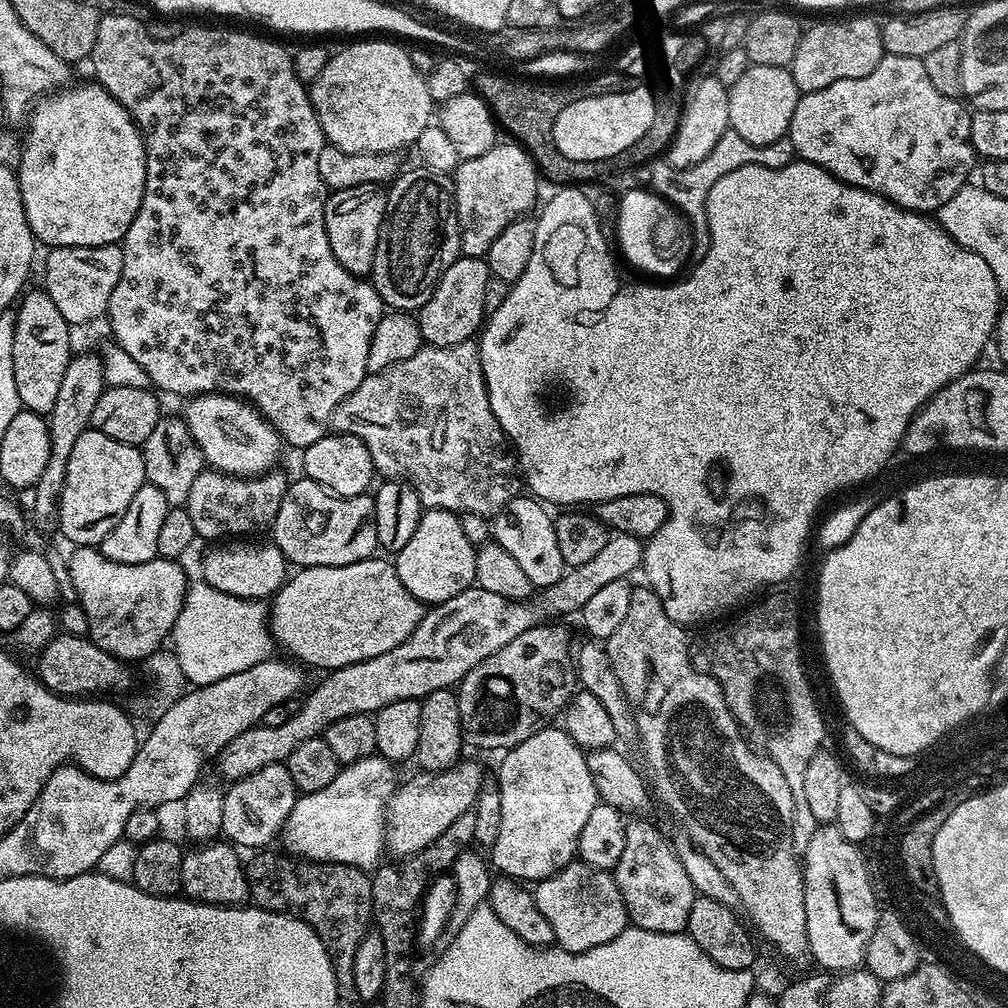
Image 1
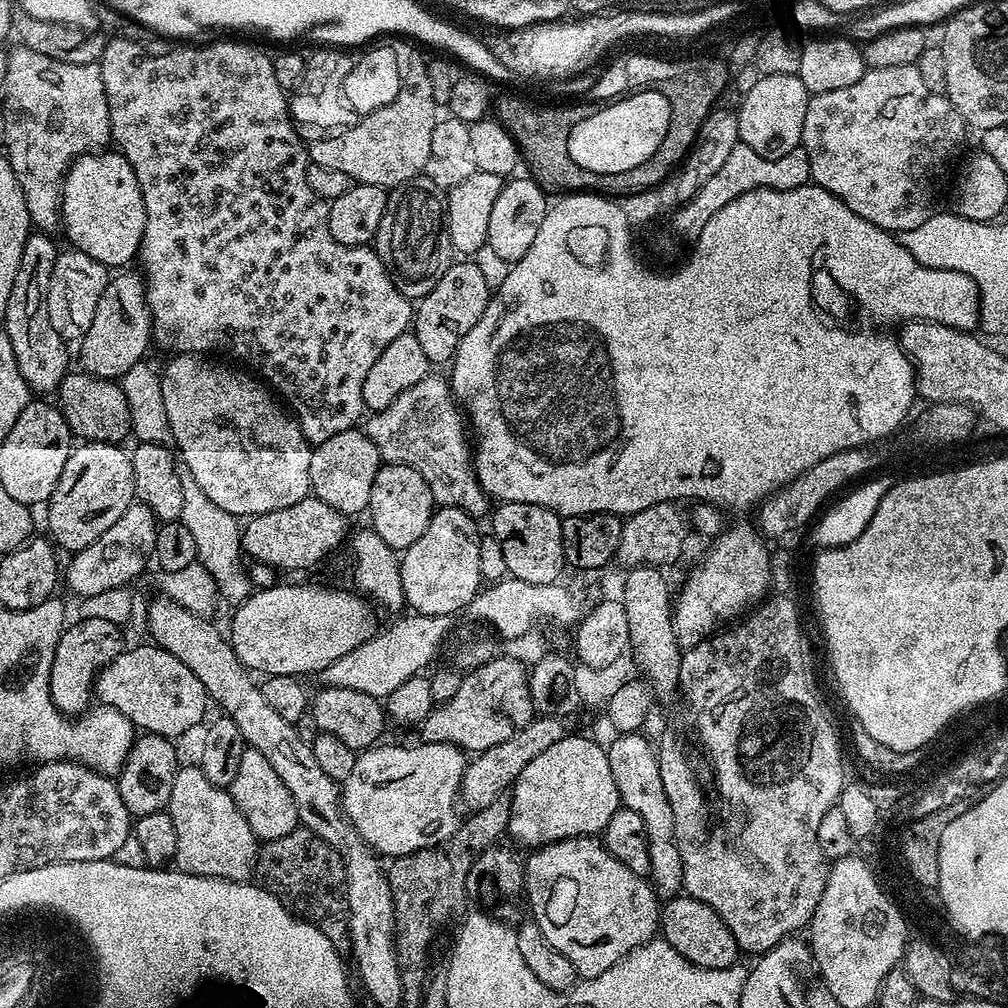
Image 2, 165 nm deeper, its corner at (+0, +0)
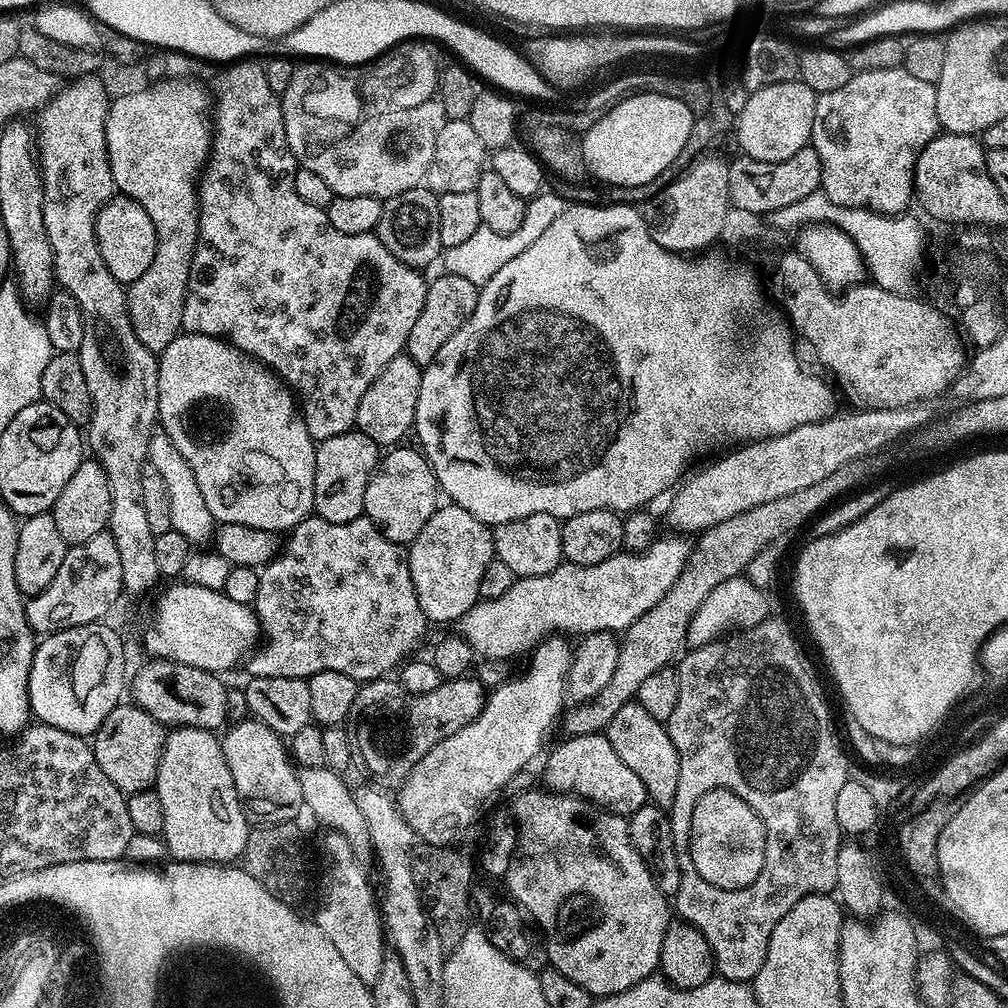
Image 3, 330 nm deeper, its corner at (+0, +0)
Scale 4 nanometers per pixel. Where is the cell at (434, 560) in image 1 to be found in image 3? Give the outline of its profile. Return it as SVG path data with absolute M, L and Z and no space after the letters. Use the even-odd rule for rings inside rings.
M451 502L437 507L420 533L407 545L406 555L410 578L418 594L418 606L432 620L459 621L462 613L472 607L481 595L480 583L488 563L494 560L494 545L489 525L483 524L470 510Z

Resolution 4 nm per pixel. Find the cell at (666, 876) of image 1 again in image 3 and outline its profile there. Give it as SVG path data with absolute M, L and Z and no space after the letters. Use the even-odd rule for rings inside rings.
M629 702L623 704L606 725L606 737L610 746L614 746L618 758L642 778L642 786L646 786L648 798L651 803L659 804L661 808L672 808L672 800L676 796L678 786L678 774L680 773L680 759L678 750L674 750L674 742L670 742L670 734L667 727L650 710L642 705Z

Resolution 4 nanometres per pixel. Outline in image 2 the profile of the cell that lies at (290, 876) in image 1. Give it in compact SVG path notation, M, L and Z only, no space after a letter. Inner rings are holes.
M298 826L289 834L277 840L267 841L259 849L256 857L255 875L260 876L259 883L270 895L278 898L282 907L288 909L298 920L305 920L312 924L338 950L349 947L350 935L348 933L348 894L344 878L344 859L339 852L332 848L318 834L314 834L308 828Z

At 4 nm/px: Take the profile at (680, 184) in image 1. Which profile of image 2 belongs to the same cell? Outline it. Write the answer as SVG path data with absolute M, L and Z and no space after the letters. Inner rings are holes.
M738 142L730 150L730 156L723 163L722 168L693 197L675 209L674 217L689 227L702 229L706 226L706 222L710 222L710 218L714 218L714 214L718 214L718 210L722 210L722 206L730 206L734 198L750 190L759 188L790 190L809 183L812 180L813 167L812 157L807 147L801 146L792 152L787 152L785 156L773 158L755 152L749 144Z

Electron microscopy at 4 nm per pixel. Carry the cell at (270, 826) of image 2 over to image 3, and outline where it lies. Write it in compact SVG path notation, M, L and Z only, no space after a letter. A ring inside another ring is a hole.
M255 718L241 719L231 727L223 733L220 745L226 766L230 766L230 778L234 778L234 790L238 790L240 802L245 809L253 817L268 818L271 812L279 808L303 805L300 774L290 755L289 745L280 735Z

